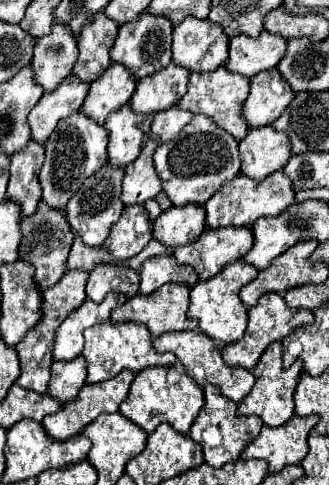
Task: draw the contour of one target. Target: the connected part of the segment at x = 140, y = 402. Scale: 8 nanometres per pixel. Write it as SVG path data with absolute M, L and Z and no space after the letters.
M176 362L170 368L148 368L138 372L126 400L120 404L120 414L132 420L148 434L156 430L156 426L162 422L170 424L176 432L188 434L202 404L204 404L204 392L186 376L182 364Z

